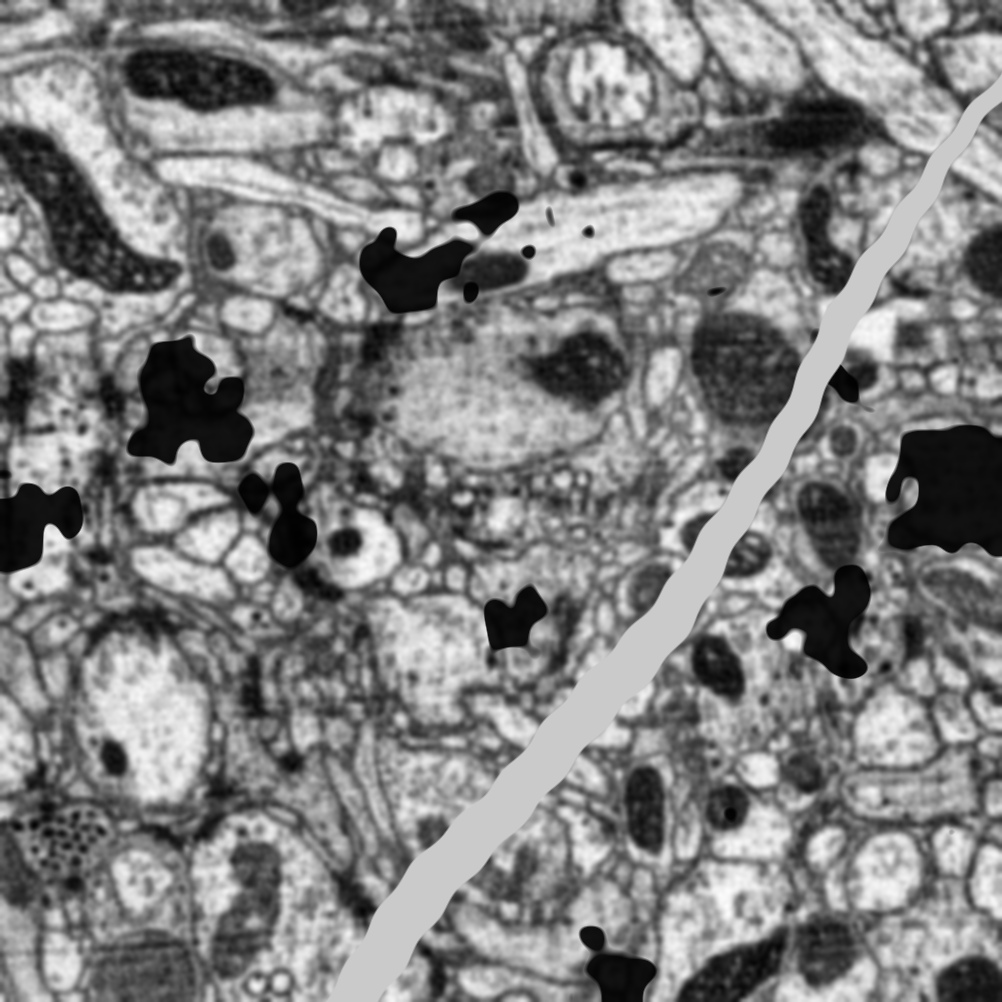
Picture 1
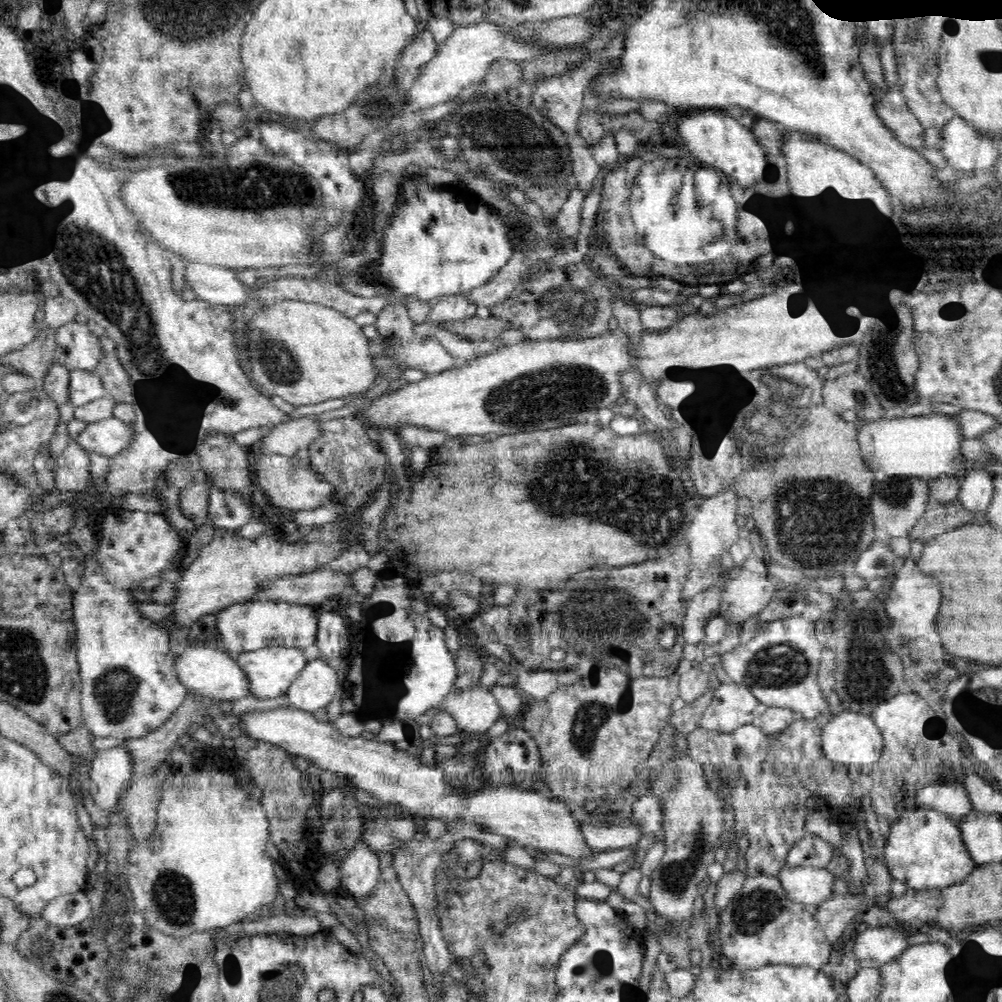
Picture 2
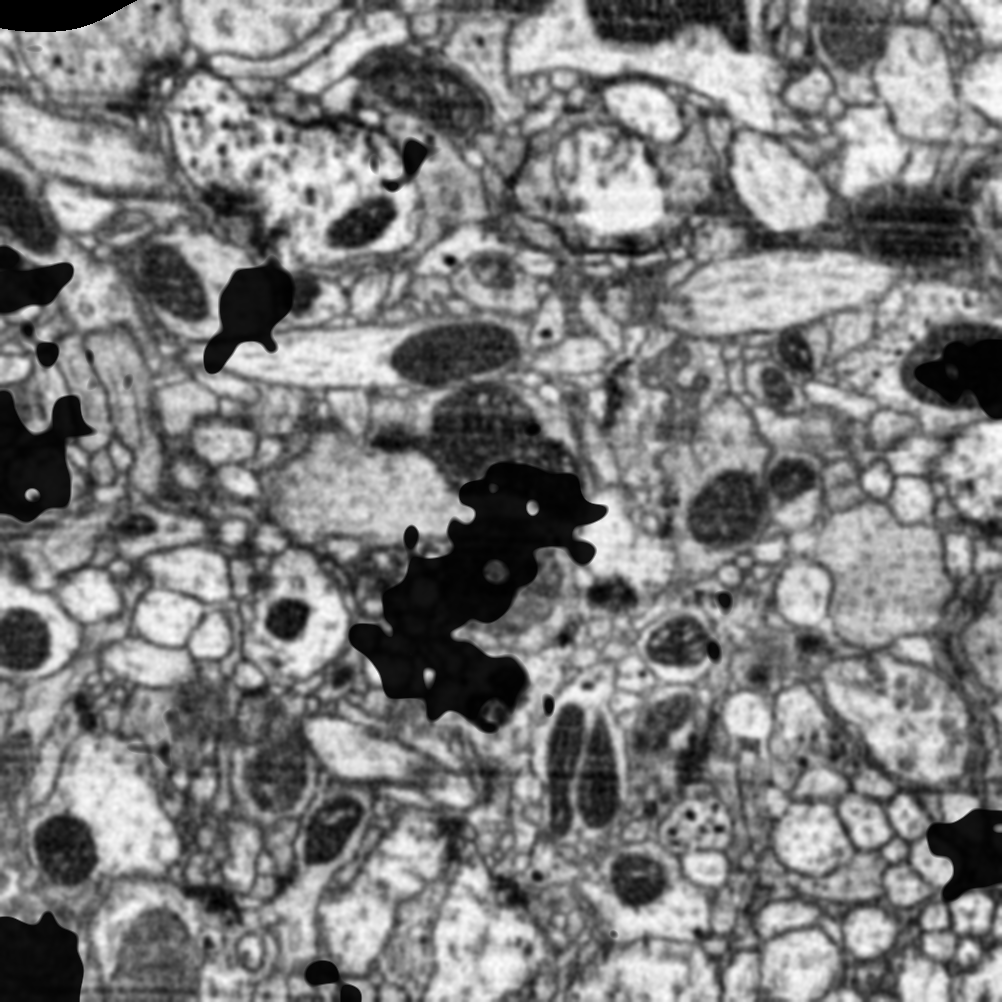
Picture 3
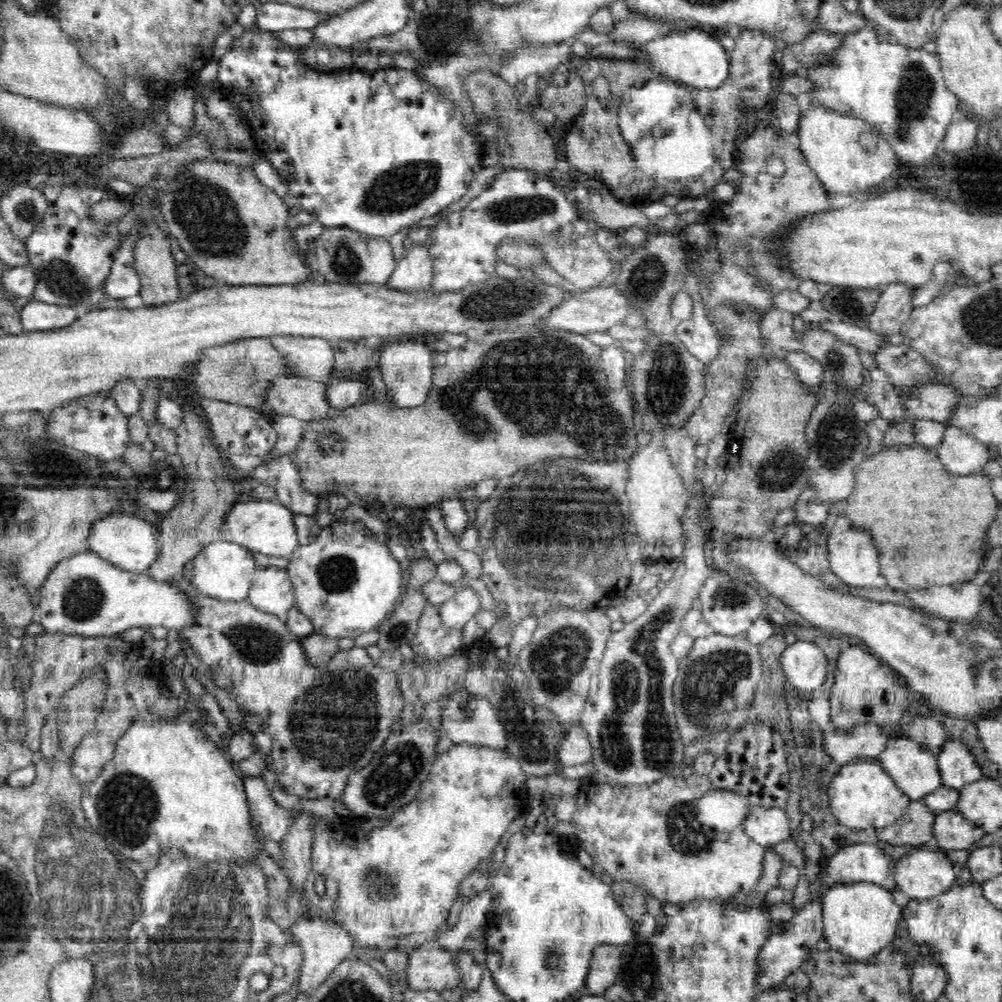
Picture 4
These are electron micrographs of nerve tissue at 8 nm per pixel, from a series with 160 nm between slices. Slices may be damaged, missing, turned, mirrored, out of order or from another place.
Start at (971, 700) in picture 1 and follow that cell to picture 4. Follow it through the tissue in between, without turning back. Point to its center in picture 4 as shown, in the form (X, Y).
(957, 768)

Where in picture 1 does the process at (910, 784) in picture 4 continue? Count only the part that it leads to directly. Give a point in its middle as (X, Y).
(954, 724)

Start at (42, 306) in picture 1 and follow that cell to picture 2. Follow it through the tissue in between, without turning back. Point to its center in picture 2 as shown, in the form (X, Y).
(108, 438)

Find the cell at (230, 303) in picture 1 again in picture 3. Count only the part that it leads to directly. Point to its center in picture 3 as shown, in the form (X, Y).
(179, 406)

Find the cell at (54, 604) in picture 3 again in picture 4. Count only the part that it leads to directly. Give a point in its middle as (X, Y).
(85, 595)

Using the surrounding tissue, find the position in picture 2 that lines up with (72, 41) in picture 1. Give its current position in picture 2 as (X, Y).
(140, 149)

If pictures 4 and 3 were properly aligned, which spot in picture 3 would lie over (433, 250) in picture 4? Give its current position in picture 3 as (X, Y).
(377, 303)

